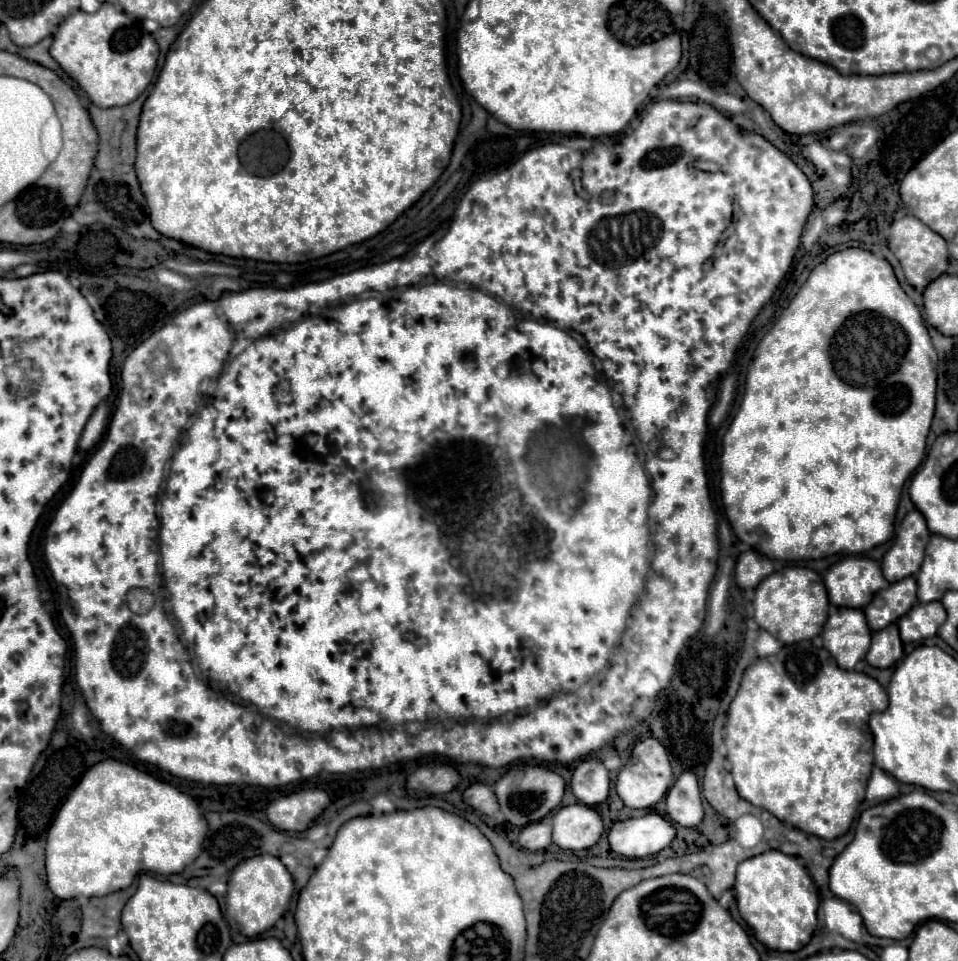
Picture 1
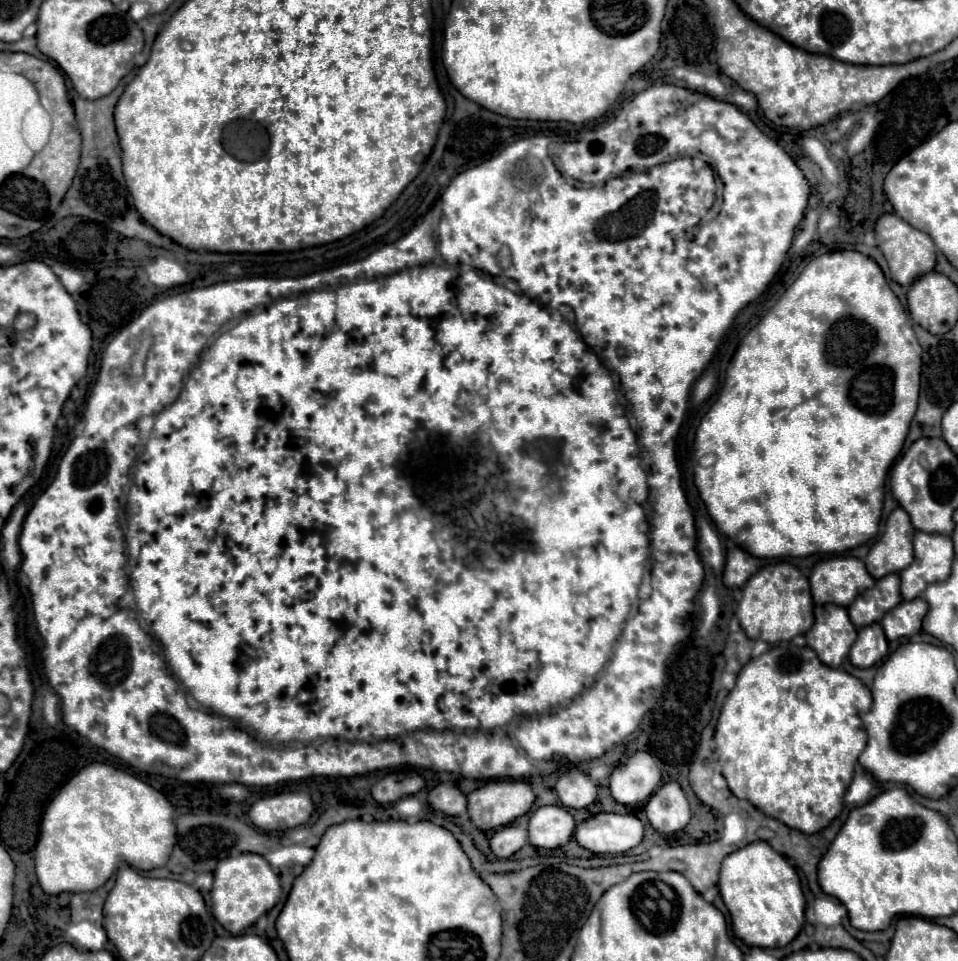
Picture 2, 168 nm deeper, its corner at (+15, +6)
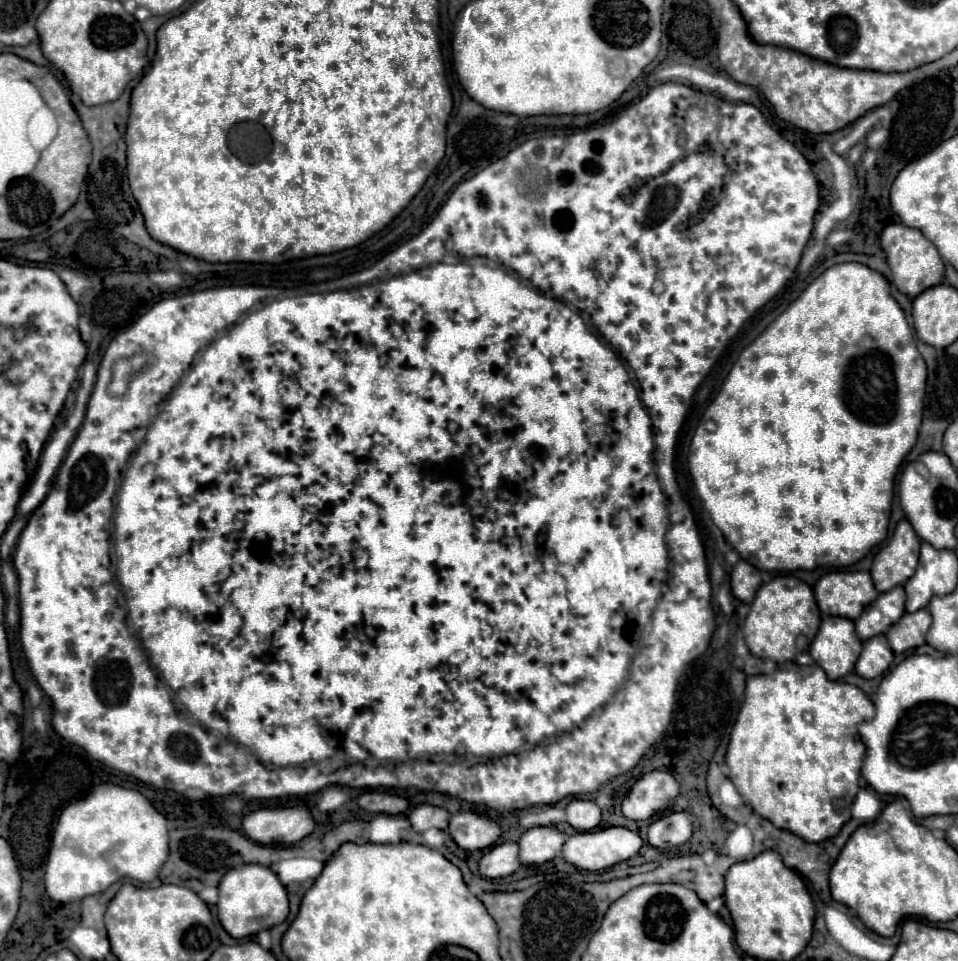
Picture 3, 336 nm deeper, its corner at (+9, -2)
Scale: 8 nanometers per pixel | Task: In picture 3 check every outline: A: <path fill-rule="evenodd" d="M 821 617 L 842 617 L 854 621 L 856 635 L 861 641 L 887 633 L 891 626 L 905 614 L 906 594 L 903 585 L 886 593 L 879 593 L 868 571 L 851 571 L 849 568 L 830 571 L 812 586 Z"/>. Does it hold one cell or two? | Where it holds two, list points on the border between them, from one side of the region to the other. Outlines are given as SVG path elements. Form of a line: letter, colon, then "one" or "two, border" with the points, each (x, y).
A: two, border (879, 593), (866, 607), (855, 621)

